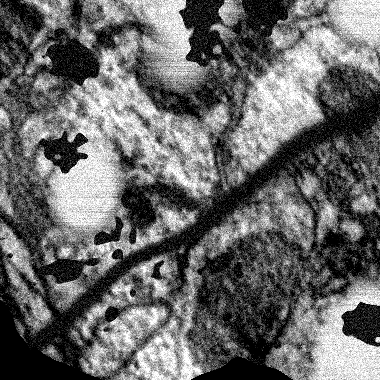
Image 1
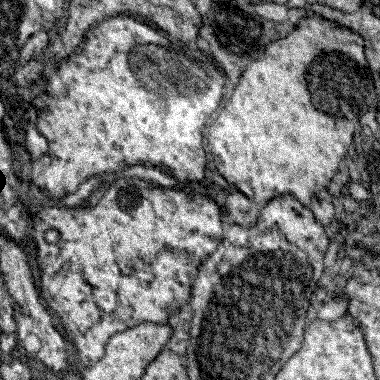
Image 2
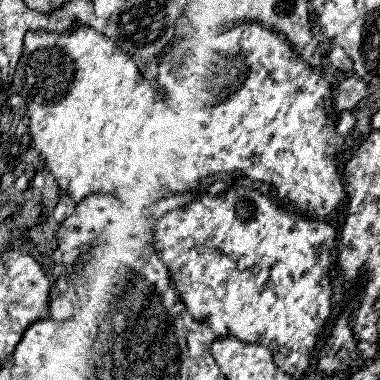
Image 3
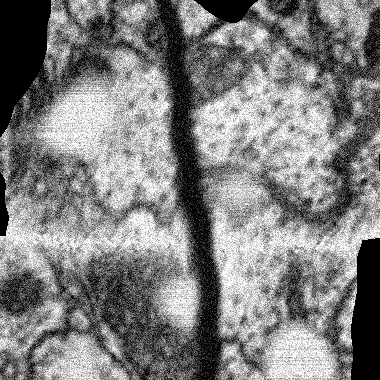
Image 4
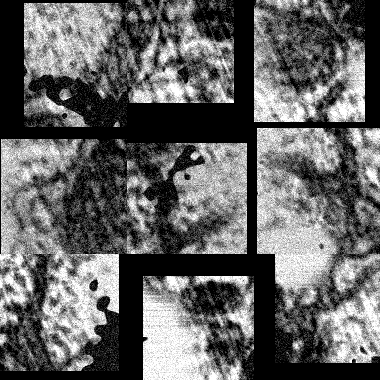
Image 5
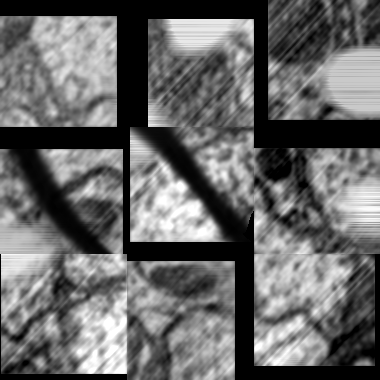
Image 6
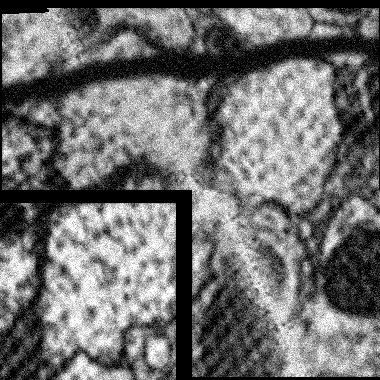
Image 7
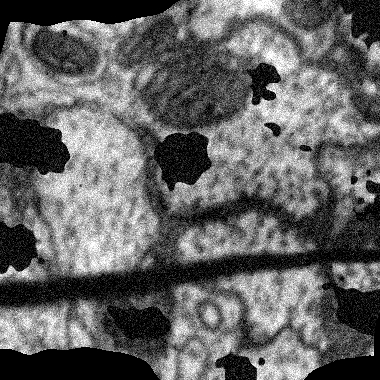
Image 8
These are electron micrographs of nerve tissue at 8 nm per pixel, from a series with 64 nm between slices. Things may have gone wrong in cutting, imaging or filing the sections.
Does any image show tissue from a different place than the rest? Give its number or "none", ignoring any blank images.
none

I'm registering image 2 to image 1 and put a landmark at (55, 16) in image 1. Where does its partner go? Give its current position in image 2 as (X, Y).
(47, 5)

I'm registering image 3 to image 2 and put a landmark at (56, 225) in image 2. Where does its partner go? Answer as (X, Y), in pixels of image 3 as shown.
(319, 235)

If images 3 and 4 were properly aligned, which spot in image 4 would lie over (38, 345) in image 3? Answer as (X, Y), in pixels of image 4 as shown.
(51, 348)

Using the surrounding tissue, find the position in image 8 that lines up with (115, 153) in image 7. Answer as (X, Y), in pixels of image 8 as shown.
(270, 188)

